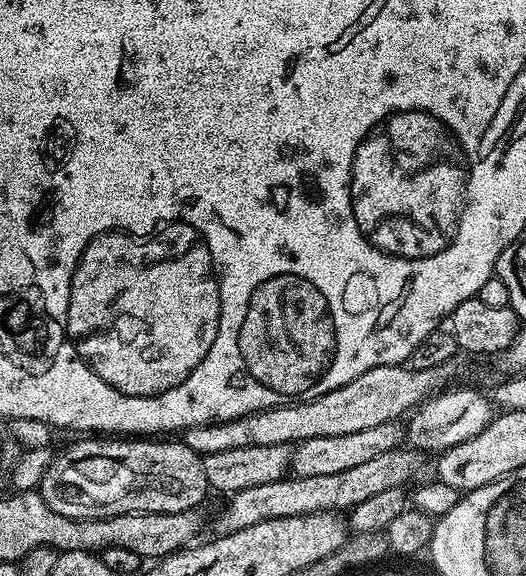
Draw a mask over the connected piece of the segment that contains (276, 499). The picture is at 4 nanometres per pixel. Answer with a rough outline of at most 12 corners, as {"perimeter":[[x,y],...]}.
{"perimeter":[[383,452],[331,476],[228,495],[218,531],[324,510],[412,483],[422,455]]}

